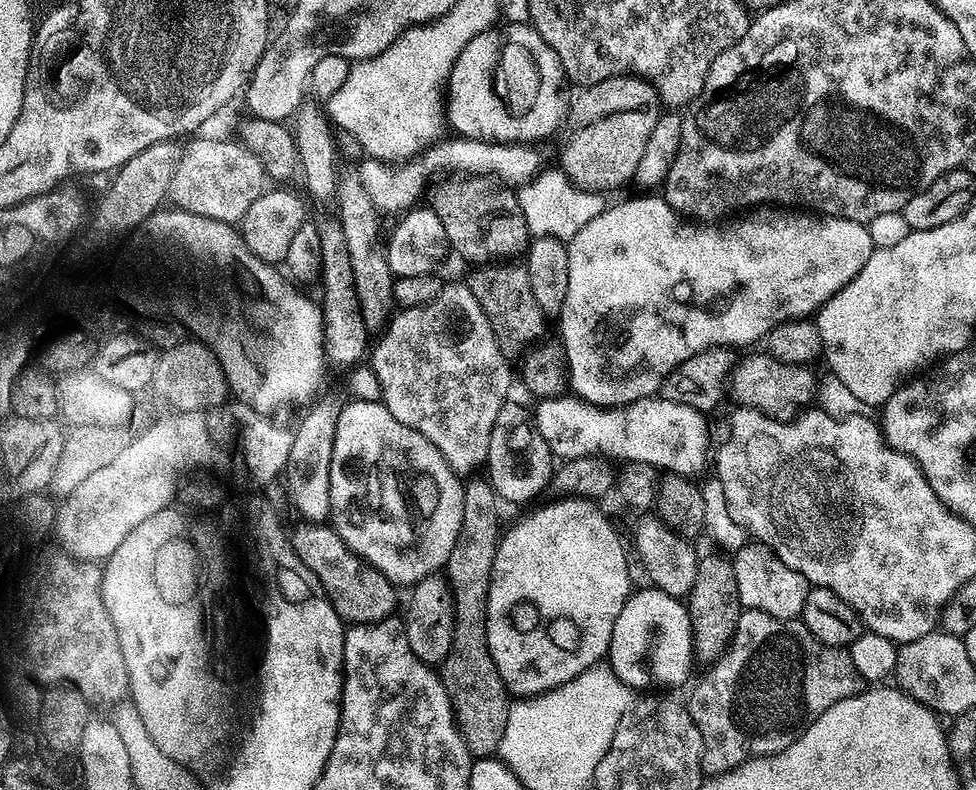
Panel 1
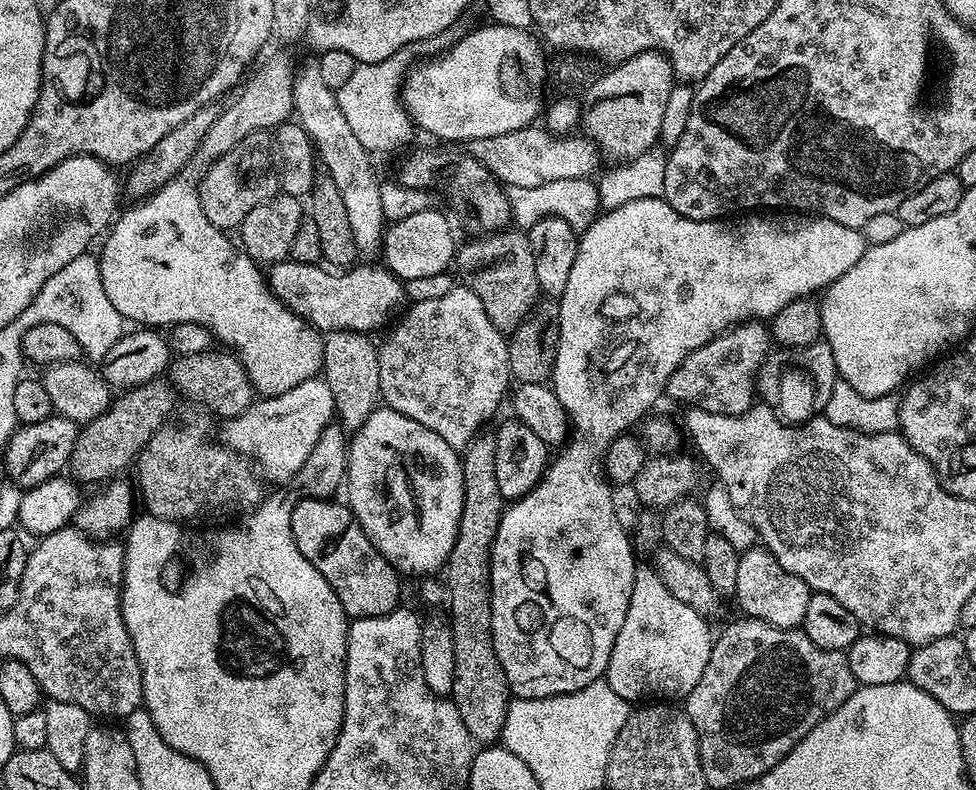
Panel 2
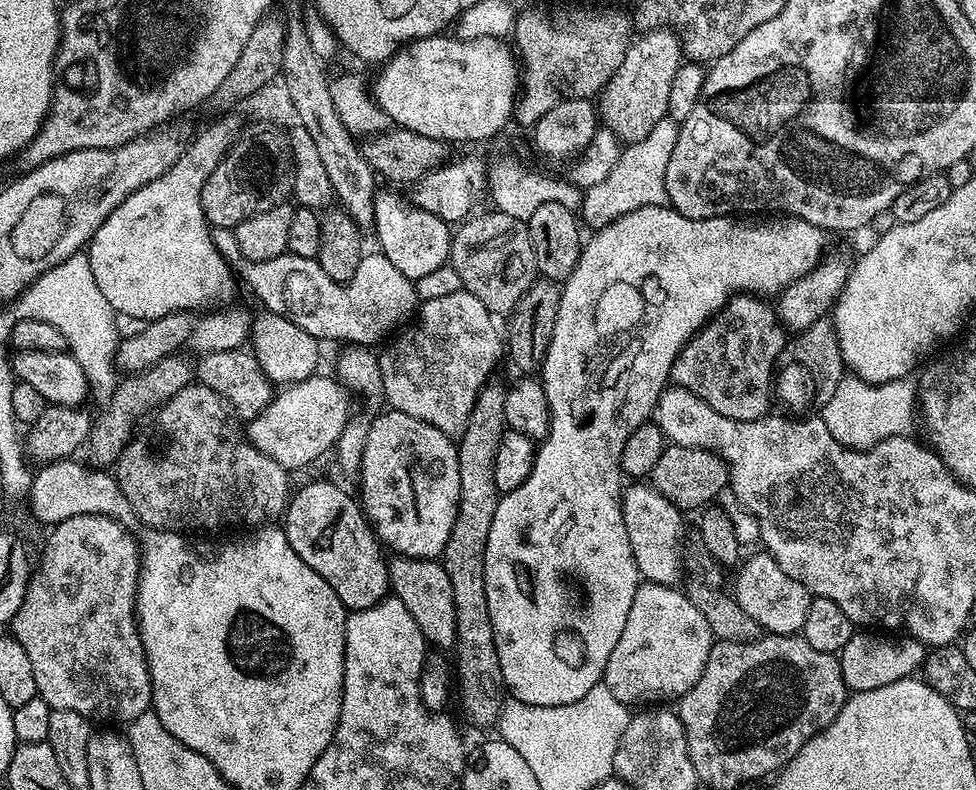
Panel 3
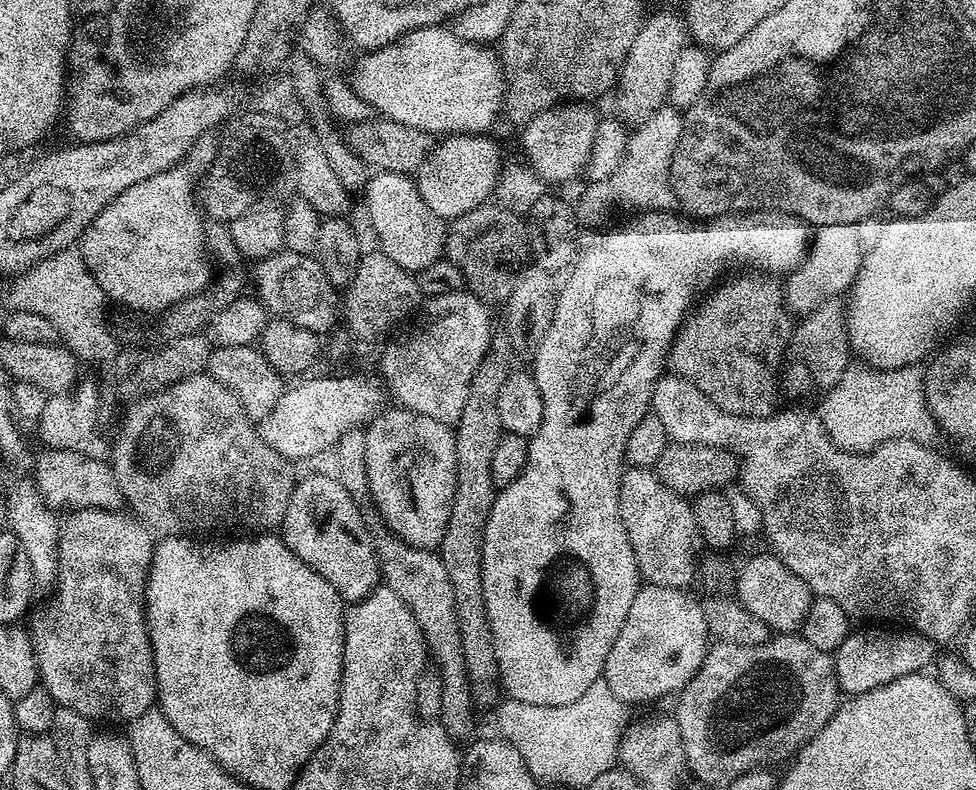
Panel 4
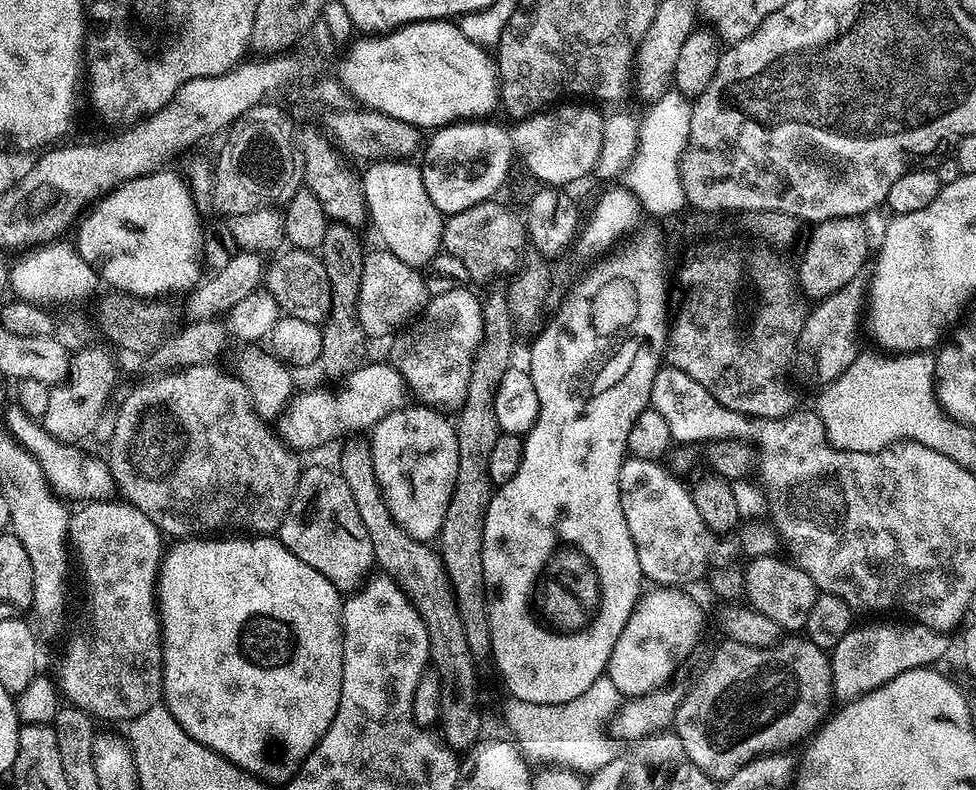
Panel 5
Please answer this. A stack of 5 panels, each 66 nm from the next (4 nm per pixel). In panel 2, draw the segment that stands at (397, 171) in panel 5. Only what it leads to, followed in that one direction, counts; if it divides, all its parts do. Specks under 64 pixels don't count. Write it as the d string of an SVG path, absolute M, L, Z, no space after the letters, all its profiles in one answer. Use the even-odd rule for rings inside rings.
M437 210L410 214L410 218L389 223L384 233L382 260L387 269L401 281L410 278L427 278L429 274L449 271L458 247L458 240L452 237L448 220Z

